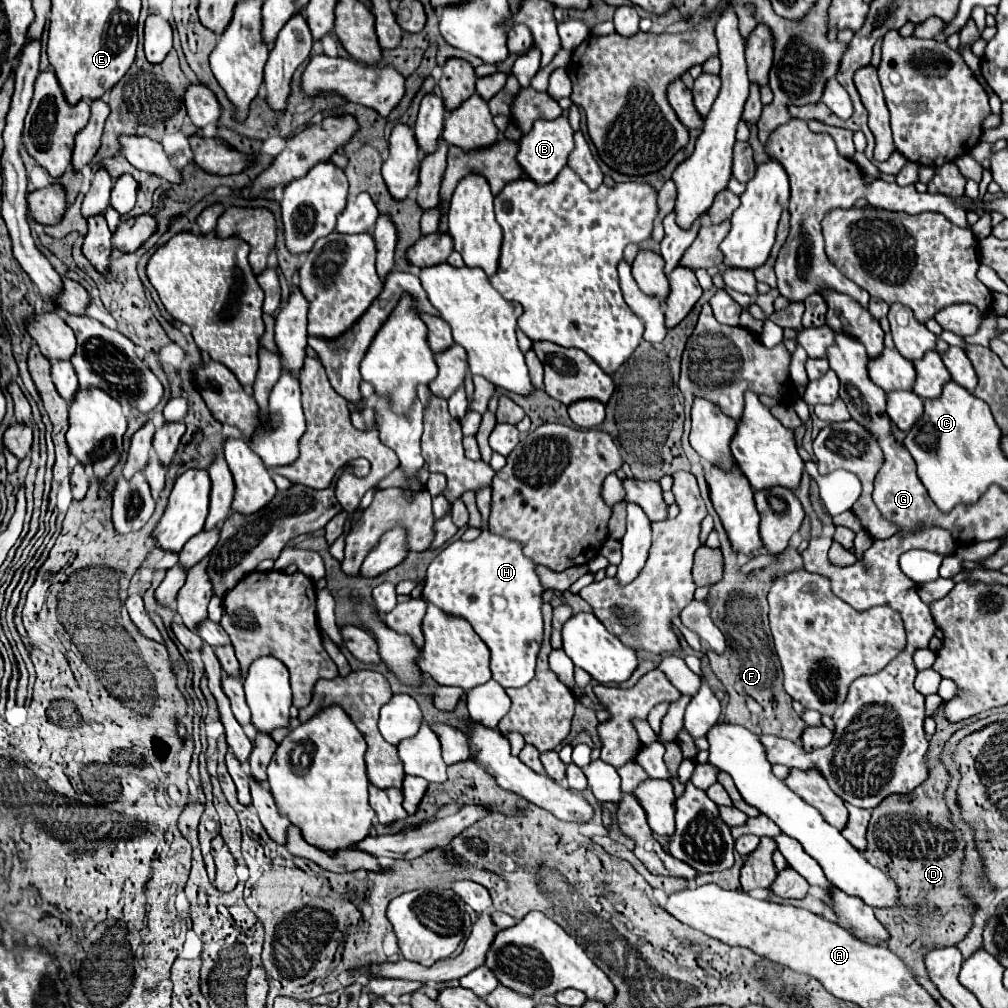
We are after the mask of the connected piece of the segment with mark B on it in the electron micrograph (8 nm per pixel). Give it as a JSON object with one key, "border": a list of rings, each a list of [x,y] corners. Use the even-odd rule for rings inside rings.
{"border":[[[560,115],[558,119],[552,121],[536,121],[532,131],[520,139],[520,151],[518,151],[518,163],[524,167],[526,175],[532,177],[536,183],[548,183],[552,181],[560,169],[566,165],[566,159],[570,151],[574,149],[574,139],[572,139],[572,127],[566,115]]]}

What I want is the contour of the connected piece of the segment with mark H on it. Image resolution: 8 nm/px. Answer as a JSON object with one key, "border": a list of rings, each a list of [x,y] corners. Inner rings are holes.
{"border":[[[482,531],[478,539],[466,543],[462,539],[450,543],[428,567],[424,599],[442,609],[444,613],[464,617],[478,637],[488,645],[492,653],[492,679],[496,679],[502,687],[522,687],[534,677],[536,655],[542,643],[542,595],[544,587],[538,581],[534,571],[534,563],[524,557],[522,547],[516,541],[504,539],[500,535],[492,535],[490,531]]]}

